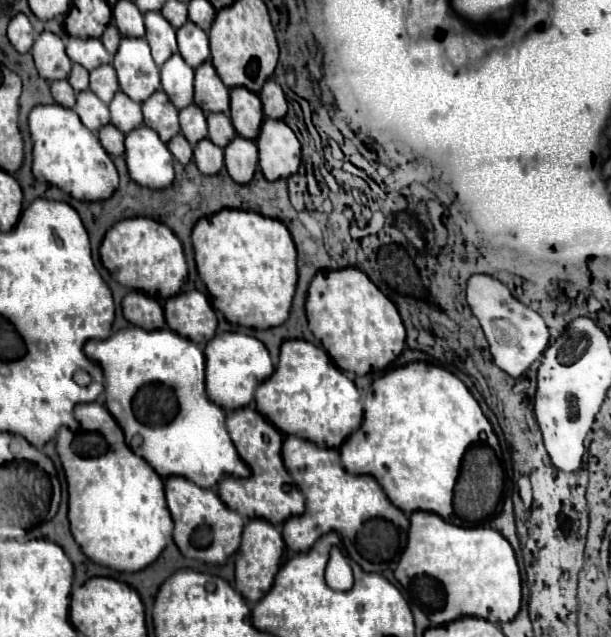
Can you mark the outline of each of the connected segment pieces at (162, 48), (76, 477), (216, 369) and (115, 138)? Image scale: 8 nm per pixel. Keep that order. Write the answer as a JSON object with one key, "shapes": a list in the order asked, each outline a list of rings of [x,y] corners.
{"shapes":[[[[145,13],[145,29],[145,39],[151,47],[151,55],[161,67],[173,53],[177,53],[175,29],[165,21],[161,13]]],[[[95,401],[95,403],[77,405],[75,419],[79,421],[79,431],[73,433],[67,427],[63,427],[57,437],[57,453],[63,463],[69,485],[71,533],[79,543],[81,551],[91,561],[111,567],[115,571],[127,571],[127,573],[141,571],[161,555],[165,545],[175,544],[173,530],[171,533],[171,529],[175,529],[175,523],[171,521],[171,513],[165,501],[165,481],[161,481],[161,477],[151,469],[151,465],[147,465],[147,461],[137,457],[127,447],[123,431],[101,403]]],[[[227,331],[215,335],[205,347],[205,357],[207,357],[207,381],[205,381],[207,395],[225,411],[249,405],[255,387],[273,373],[273,363],[267,347],[259,339],[243,333]]],[[[105,125],[103,129],[99,129],[99,141],[109,155],[123,155],[125,153],[123,139],[125,139],[125,135],[119,133],[119,129],[115,129],[115,125]]]]}

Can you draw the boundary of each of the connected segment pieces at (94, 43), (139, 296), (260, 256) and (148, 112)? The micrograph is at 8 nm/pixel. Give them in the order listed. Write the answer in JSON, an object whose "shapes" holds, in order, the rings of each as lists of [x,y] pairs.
{"shapes":[[[[69,39],[67,55],[73,63],[83,65],[87,71],[111,63],[111,55],[105,51],[99,39]]],[[[129,291],[123,297],[123,315],[129,323],[141,329],[163,329],[165,327],[161,305],[155,299],[139,291]]],[[[221,209],[209,217],[199,219],[191,239],[199,279],[209,291],[211,305],[221,311],[229,323],[255,329],[269,329],[287,321],[297,283],[297,253],[293,239],[281,221],[263,217],[253,211]]],[[[159,89],[147,101],[141,103],[143,109],[143,123],[159,133],[159,139],[167,143],[171,137],[179,133],[177,109],[171,105],[169,97]]]]}

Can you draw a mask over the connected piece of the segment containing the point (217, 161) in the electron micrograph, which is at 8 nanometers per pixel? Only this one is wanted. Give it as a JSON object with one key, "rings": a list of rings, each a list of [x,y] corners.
{"rings":[[[203,139],[193,147],[193,159],[203,175],[215,175],[223,167],[223,149]]]}

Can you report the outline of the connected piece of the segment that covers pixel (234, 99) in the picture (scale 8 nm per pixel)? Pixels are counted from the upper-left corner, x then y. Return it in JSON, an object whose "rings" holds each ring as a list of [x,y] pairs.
{"rings":[[[231,89],[231,121],[237,133],[255,141],[263,121],[263,107],[255,93],[249,89]]]}

